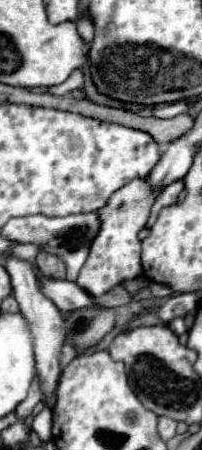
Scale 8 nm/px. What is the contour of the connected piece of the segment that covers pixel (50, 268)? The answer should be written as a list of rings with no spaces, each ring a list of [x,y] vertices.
[[[41,252],[37,256],[37,268],[47,278],[65,278],[65,264],[59,260],[59,256],[51,256],[49,252]]]

